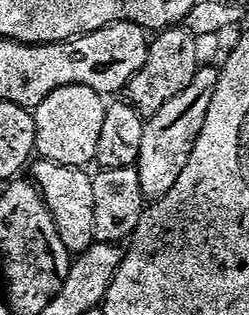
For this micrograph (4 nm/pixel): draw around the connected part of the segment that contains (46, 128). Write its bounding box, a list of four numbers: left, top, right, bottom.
[34,85,108,169]

